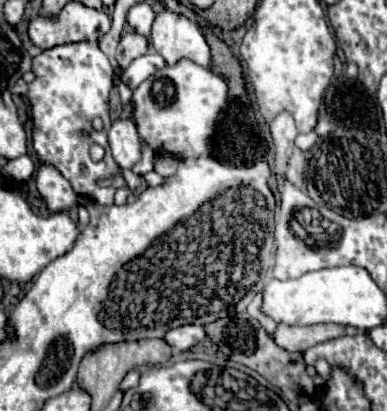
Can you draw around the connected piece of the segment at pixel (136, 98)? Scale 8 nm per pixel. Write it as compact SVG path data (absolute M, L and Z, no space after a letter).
M181 60L175 66L165 66L133 90L133 120L143 142L161 154L171 154L179 160L199 158L209 152L215 122L227 104L227 84L211 68L201 68L191 60Z

